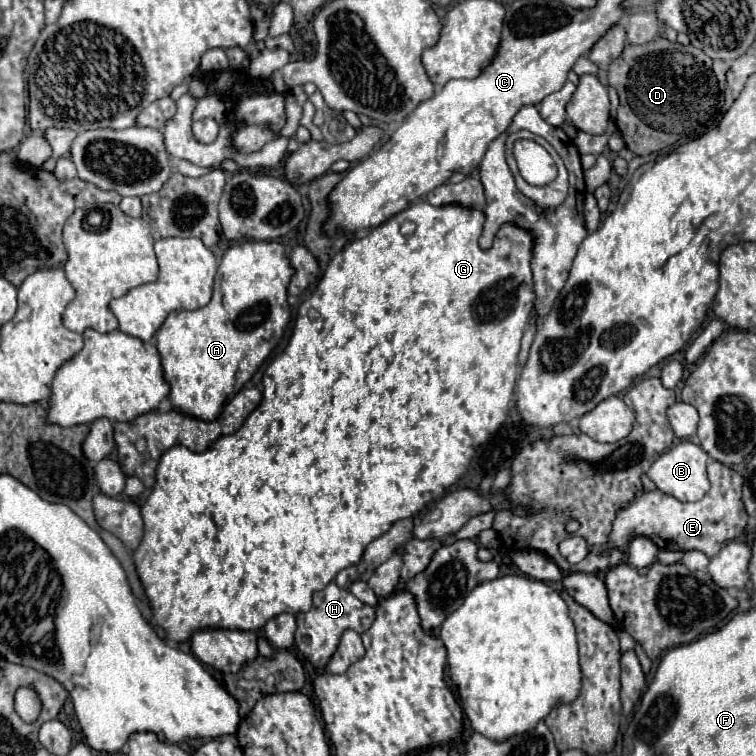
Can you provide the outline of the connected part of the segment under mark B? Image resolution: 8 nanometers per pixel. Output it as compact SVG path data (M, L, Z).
M678 441L672 449L664 451L648 469L648 477L654 481L654 485L666 493L676 497L678 501L698 501L706 495L710 483L706 477L706 461L708 455L702 451L700 445L692 441Z

